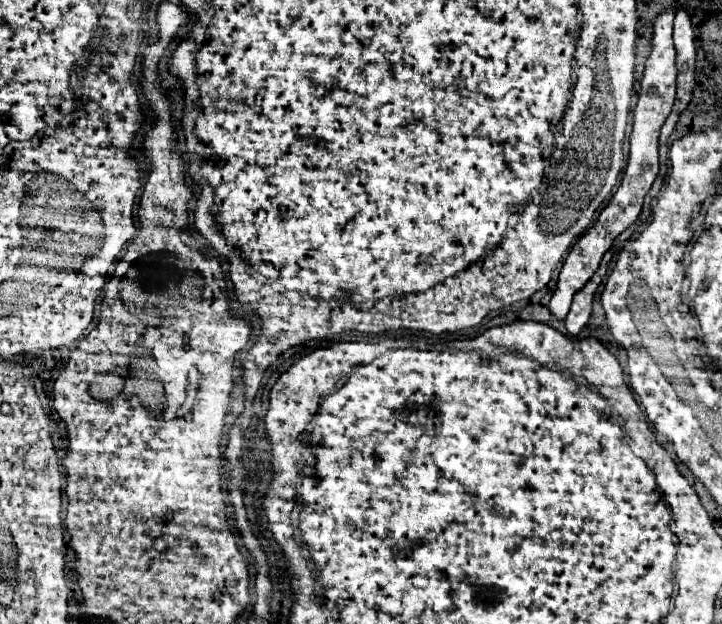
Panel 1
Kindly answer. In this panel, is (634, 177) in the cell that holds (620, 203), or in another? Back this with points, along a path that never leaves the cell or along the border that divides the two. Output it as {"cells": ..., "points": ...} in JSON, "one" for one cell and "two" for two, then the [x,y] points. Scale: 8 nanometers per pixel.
{"cells":"one","points":[[631,190]]}

